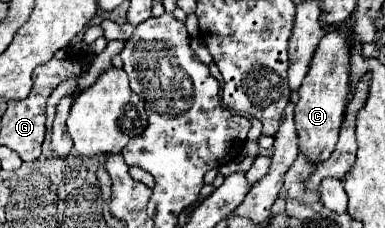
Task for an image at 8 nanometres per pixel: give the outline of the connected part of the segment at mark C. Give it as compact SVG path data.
M339 31L335 35L325 35L315 51L307 79L299 89L299 101L295 105L295 129L299 137L299 151L311 159L311 163L327 161L333 153L339 129L345 113L347 99L347 41Z

